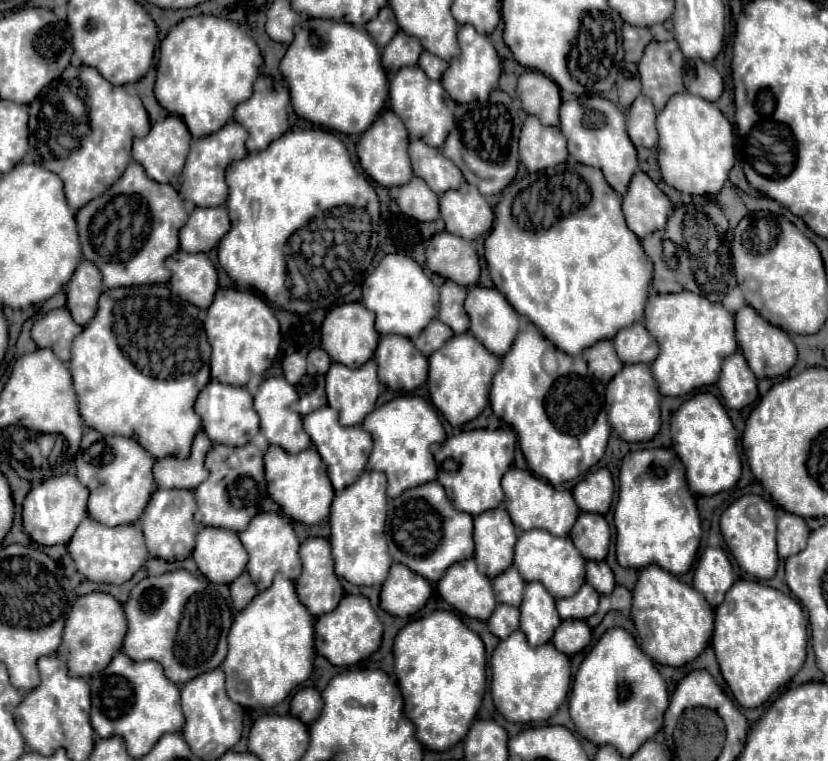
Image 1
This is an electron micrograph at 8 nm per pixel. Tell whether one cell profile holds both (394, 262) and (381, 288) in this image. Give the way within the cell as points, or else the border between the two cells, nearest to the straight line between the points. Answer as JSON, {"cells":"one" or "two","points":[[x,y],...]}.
{"cells":"one","points":[[395,278]]}

